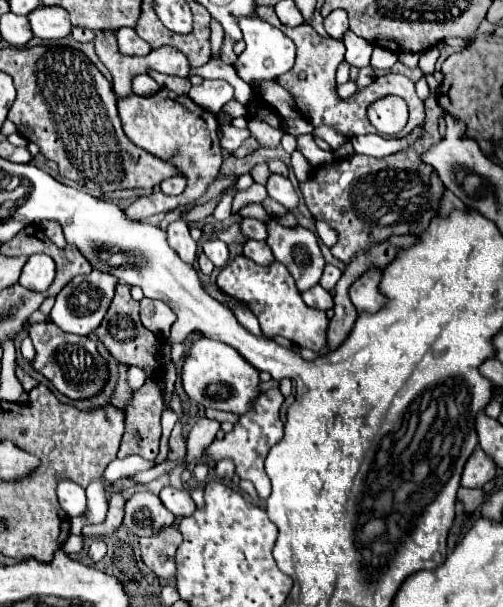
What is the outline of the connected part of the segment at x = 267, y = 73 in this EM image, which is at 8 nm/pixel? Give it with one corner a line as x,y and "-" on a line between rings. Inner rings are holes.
242,18
240,28
244,34
246,50
238,56
238,60
234,62
234,68
242,80
246,80
248,84
260,82
260,80
278,80
294,66
294,58
296,58
294,42
286,38
286,34
282,34
278,28
274,28
272,24
260,18

